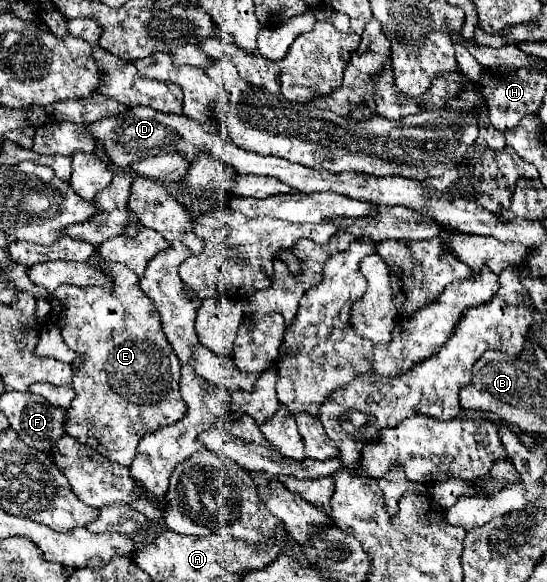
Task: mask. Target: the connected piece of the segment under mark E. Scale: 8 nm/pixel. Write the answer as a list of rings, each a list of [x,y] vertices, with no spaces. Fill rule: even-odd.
[[[92,255],[90,257],[90,263],[104,269],[104,271],[112,271],[114,273],[114,289],[104,289],[104,287],[74,287],[74,285],[60,285],[52,297],[50,297],[50,315],[48,315],[48,323],[58,327],[60,333],[62,333],[62,339],[64,343],[68,345],[68,349],[72,349],[80,359],[72,365],[74,369],[74,377],[72,377],[72,385],[76,389],[76,399],[72,401],[68,413],[70,413],[70,419],[66,423],[66,433],[76,437],[76,441],[92,447],[94,451],[98,451],[100,455],[108,457],[110,461],[116,461],[120,465],[130,465],[132,459],[136,457],[136,447],[140,443],[140,439],[146,435],[146,433],[156,433],[158,429],[162,429],[162,425],[174,425],[176,421],[180,421],[186,413],[186,403],[182,401],[180,397],[180,391],[178,391],[178,381],[180,381],[180,361],[172,349],[172,345],[168,343],[168,339],[164,337],[164,331],[162,331],[162,323],[160,323],[160,315],[156,311],[156,307],[152,305],[152,301],[148,297],[144,297],[144,291],[140,289],[138,285],[138,277],[132,269],[120,265],[120,263],[106,263],[102,261],[98,255]]]

